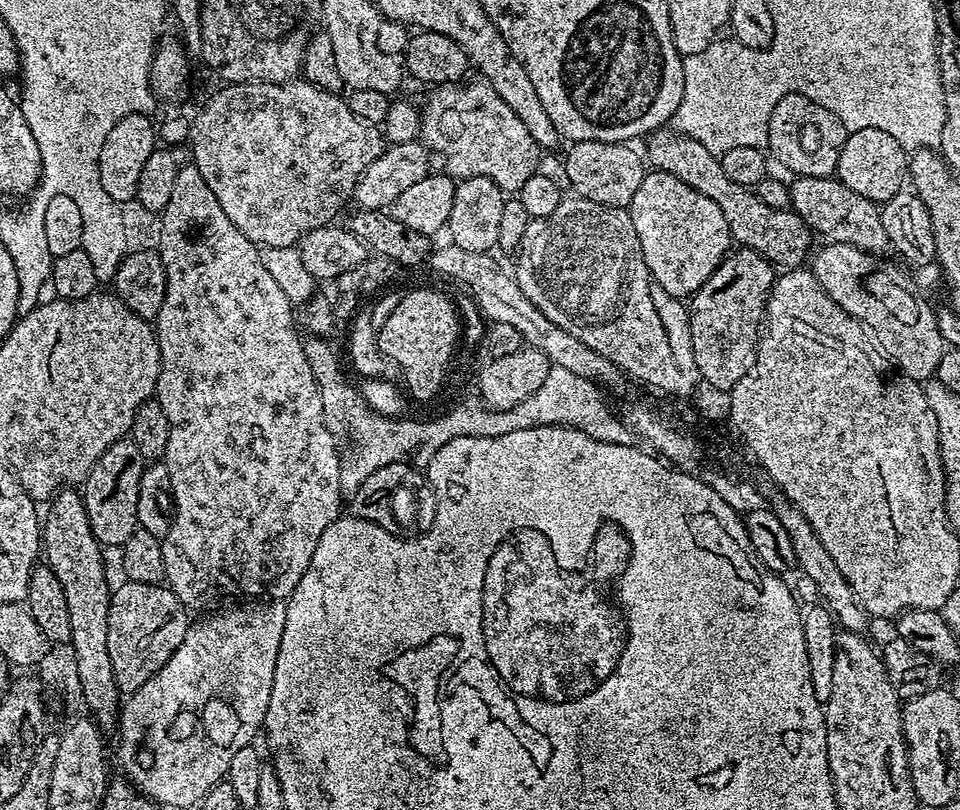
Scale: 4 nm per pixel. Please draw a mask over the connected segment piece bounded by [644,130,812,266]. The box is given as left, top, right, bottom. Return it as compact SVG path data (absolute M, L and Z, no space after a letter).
M657 130L649 133L645 139L646 143L646 158L651 169L659 172L670 173L672 177L680 180L688 188L691 188L695 194L707 203L712 202L720 216L719 219L725 222L729 239L731 238L738 244L739 247L748 249L759 256L763 256L765 261L769 263L776 263L780 266L796 266L802 258L809 253L810 242L812 242L812 235L808 228L797 218L795 212L786 209L784 211L772 211L765 207L760 199L751 191L738 186L737 183L730 182L729 179L719 174L719 163L715 157L704 150L704 147L688 137L682 137L678 134L668 134L666 130Z

